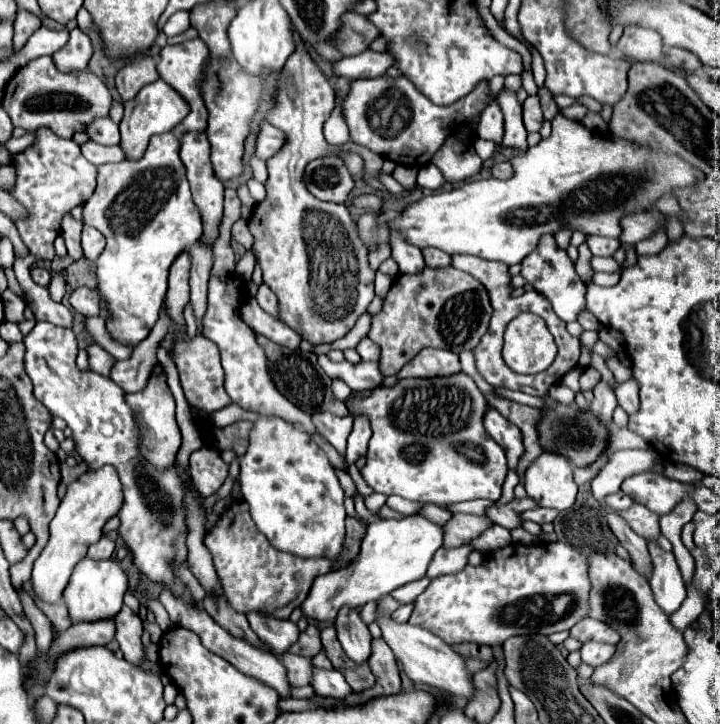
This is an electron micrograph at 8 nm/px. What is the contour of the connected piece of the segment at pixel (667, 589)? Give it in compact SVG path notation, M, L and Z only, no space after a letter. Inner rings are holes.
M648 541L648 549L654 565L650 575L650 587L654 593L654 599L662 607L662 611L672 615L686 599L684 579L680 575L680 569L672 553L662 551L654 541Z

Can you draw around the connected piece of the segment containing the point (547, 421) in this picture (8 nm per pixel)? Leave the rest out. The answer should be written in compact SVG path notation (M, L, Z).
M552 403L552 409L544 409L544 419L538 431L542 439L542 449L562 453L568 459L572 459L572 465L578 465L578 467L584 467L602 455L606 447L606 435L608 435L608 429L604 429L598 423L598 419L590 415L590 411L586 413L574 411L574 407L566 407L560 403Z

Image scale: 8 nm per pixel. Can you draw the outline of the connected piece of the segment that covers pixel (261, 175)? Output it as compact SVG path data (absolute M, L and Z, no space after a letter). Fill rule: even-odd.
M252 157L250 159L250 167L252 167L252 175L258 179L258 181L266 181L266 165L264 165L264 161L262 159L258 159L258 157Z

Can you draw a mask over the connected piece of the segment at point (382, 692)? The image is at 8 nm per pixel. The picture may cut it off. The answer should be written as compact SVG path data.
M384 639L372 641L372 657L370 657L370 669L376 677L376 685L372 689L366 689L362 693L350 695L352 701L358 701L360 705L386 695L398 695L400 693L400 673L394 659L394 653L386 645Z

